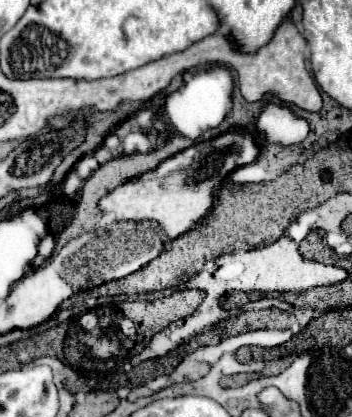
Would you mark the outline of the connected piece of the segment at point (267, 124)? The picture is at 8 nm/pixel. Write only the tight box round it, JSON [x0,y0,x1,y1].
[255,101,309,145]

